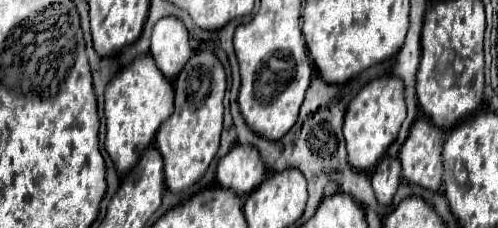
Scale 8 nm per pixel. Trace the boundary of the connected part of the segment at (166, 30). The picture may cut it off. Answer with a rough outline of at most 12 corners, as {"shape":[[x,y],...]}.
{"shape":[[179,18],[155,24],[149,54],[169,80],[191,56]]}

